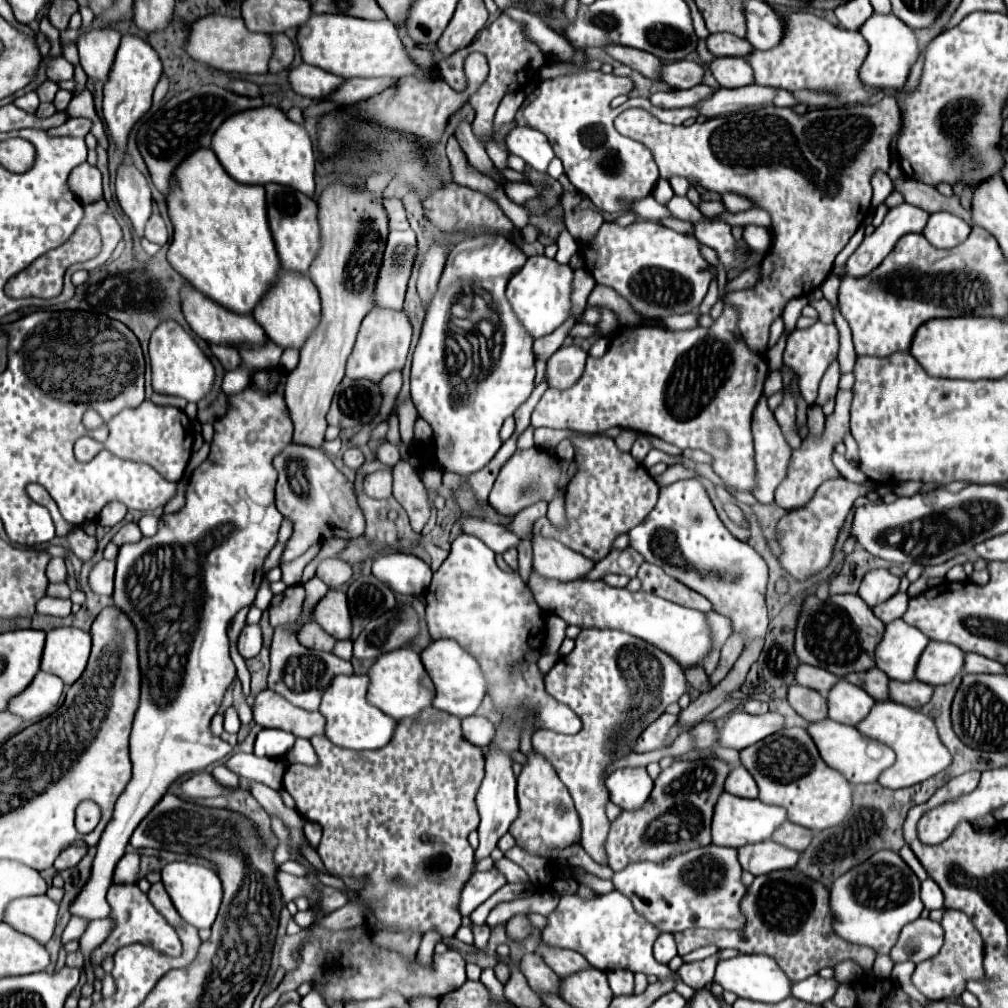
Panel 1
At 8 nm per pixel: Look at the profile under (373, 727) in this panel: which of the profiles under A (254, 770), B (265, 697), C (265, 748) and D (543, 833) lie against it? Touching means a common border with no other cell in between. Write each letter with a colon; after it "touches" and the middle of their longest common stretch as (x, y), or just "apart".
A: apart
B: touches (325, 721)
C: apart
D: apart

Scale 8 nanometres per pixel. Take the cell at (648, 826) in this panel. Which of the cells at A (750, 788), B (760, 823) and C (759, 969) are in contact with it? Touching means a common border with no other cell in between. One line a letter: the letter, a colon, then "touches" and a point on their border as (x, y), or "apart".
A: touches (726, 778)
B: touches (712, 816)
C: apart

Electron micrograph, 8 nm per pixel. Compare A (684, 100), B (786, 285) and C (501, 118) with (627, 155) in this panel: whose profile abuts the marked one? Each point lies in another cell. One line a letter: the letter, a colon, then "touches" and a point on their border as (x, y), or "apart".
A: touches (667, 108)
B: touches (637, 140)
C: touches (518, 108)

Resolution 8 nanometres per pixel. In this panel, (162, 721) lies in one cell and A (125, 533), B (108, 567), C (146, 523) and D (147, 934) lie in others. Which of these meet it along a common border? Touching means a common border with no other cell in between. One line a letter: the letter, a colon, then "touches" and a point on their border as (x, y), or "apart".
A: touches (132, 542)
B: touches (113, 577)
C: touches (157, 529)
D: touches (107, 900)

